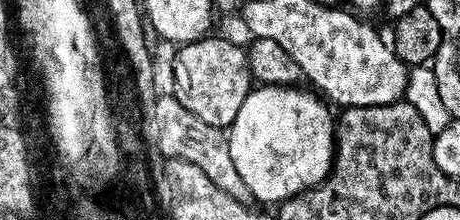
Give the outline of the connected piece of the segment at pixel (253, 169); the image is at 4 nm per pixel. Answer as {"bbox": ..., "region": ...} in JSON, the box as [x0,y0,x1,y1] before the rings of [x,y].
{"bbox":[229,86,337,204],"region":[[[256,86],[245,97],[230,125],[229,154],[252,200],[282,204],[285,199],[293,199],[311,187],[318,187],[331,172],[337,126],[333,115],[331,119],[332,108],[322,98],[308,97],[298,91],[295,87]]]}

